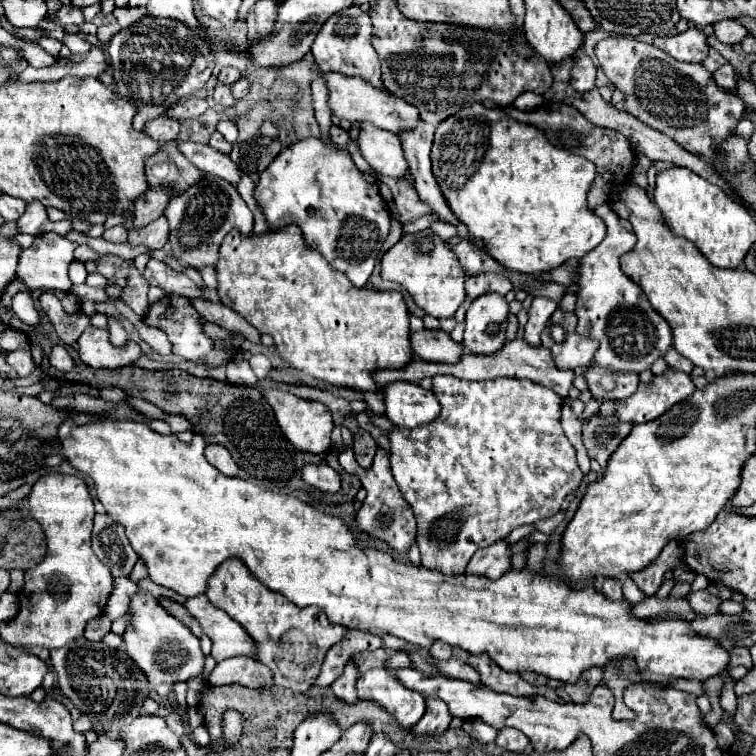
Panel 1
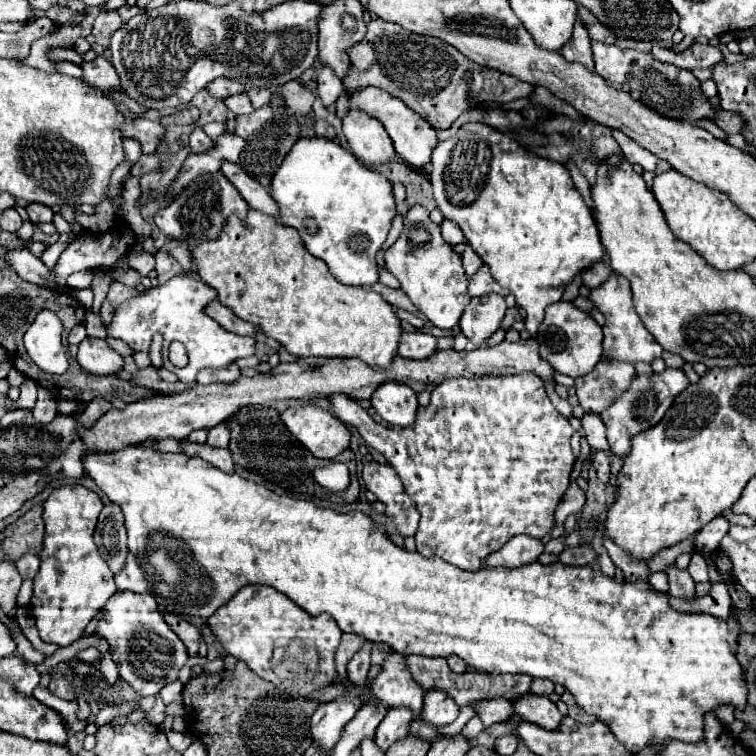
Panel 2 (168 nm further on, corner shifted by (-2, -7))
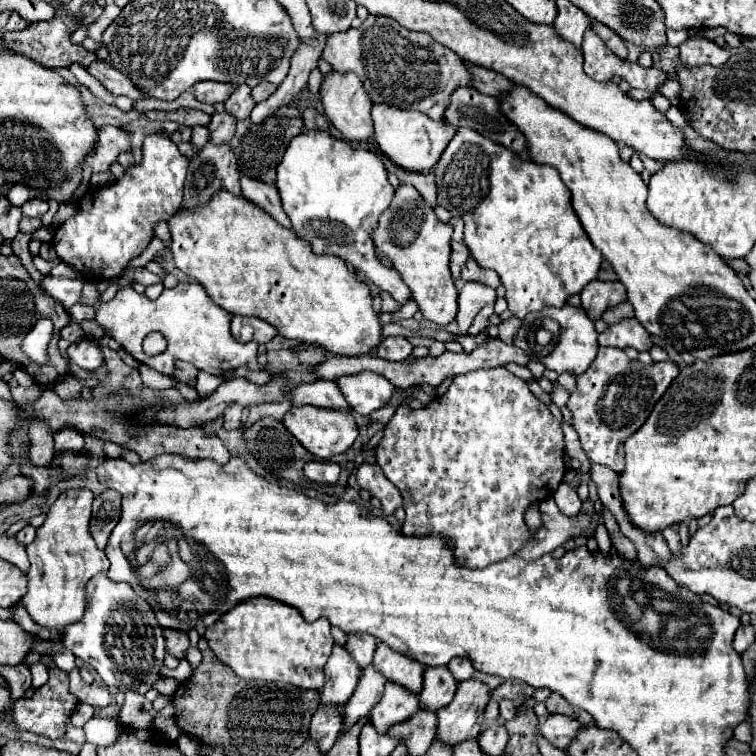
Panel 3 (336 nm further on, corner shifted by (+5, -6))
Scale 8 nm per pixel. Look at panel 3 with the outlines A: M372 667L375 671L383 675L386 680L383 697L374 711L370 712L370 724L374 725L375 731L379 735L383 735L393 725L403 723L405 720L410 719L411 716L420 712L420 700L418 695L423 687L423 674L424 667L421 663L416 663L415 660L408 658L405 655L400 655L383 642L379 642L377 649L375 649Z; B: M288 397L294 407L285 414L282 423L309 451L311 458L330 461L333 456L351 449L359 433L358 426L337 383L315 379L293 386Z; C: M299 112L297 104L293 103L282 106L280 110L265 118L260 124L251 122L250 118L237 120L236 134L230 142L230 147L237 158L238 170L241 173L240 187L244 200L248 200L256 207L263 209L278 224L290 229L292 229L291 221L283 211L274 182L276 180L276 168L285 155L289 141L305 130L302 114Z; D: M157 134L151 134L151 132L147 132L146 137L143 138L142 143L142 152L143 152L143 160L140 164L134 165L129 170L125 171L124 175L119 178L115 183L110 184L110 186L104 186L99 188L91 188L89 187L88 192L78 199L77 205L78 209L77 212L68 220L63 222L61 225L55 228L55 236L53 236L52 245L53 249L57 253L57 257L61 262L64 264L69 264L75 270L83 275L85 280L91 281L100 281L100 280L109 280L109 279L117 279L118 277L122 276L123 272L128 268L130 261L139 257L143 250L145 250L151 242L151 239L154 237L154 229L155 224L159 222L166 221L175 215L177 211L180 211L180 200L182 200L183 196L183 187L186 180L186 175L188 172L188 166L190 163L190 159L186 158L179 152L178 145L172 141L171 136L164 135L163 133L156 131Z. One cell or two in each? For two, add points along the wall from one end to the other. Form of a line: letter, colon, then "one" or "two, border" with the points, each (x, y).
A: two, border (386, 683), (396, 683), (417, 695)
B: two, border (294, 405), (308, 403), (327, 409), (348, 410)
C: two, border (241, 174), (267, 183), (273, 183)
D: one

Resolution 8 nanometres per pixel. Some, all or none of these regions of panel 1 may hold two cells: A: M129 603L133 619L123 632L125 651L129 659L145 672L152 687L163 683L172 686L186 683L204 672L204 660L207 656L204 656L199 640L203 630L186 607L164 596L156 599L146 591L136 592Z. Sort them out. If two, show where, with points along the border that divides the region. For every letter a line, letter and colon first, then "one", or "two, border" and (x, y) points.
A: two, border (157, 599), (169, 613), (181, 621), (198, 639)

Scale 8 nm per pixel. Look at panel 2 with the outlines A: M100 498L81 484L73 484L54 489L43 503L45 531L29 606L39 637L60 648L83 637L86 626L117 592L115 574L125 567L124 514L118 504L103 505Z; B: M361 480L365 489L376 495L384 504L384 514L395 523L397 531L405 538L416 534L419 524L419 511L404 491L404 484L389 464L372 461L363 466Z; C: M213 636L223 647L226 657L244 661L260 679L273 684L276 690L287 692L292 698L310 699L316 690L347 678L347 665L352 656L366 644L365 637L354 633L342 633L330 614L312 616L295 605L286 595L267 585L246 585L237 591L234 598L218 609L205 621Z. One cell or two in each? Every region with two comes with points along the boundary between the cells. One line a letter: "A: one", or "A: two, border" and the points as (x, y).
A: two, border (103, 505), (95, 522), (92, 538), (101, 558), (114, 574)
B: one
C: two, border (342, 633), (334, 654), (336, 680)

